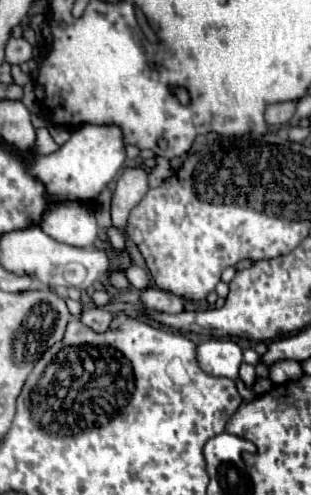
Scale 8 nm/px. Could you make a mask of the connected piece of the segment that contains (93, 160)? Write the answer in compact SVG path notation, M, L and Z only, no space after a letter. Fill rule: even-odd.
M81 124L71 132L71 138L49 156L31 156L25 164L31 176L47 188L47 198L53 202L63 200L93 200L117 174L117 170L125 162L125 144L123 132L119 126L91 126Z

